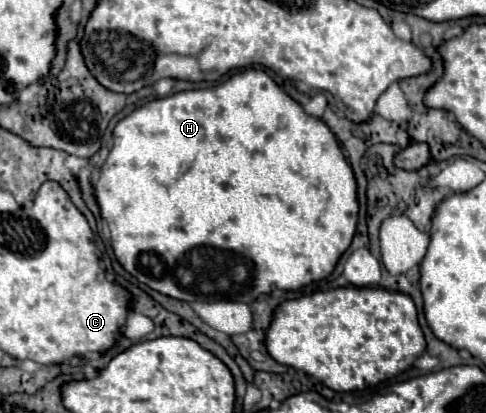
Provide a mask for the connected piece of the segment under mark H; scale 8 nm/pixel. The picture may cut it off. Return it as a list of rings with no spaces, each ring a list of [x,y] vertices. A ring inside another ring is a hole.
[[[248,68],[230,76],[222,86],[212,86],[204,90],[176,92],[166,98],[156,98],[144,106],[132,110],[114,128],[114,146],[108,158],[100,166],[100,176],[94,186],[94,196],[100,206],[102,218],[108,222],[112,232],[112,250],[122,264],[122,268],[134,276],[138,282],[150,286],[152,290],[172,296],[184,302],[196,300],[234,300],[234,302],[254,302],[258,294],[268,294],[272,290],[296,290],[312,280],[318,282],[326,278],[344,250],[350,246],[356,222],[358,222],[358,200],[356,200],[356,180],[350,164],[346,162],[342,148],[330,128],[304,112],[304,108],[292,100],[264,70]]]

